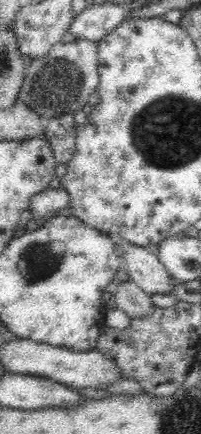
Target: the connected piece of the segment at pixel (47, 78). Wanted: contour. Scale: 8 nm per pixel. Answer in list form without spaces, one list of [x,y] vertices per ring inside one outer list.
[[[67,39],[54,45],[47,55],[34,59],[26,68],[19,101],[43,120],[83,109],[100,83],[98,41]]]

